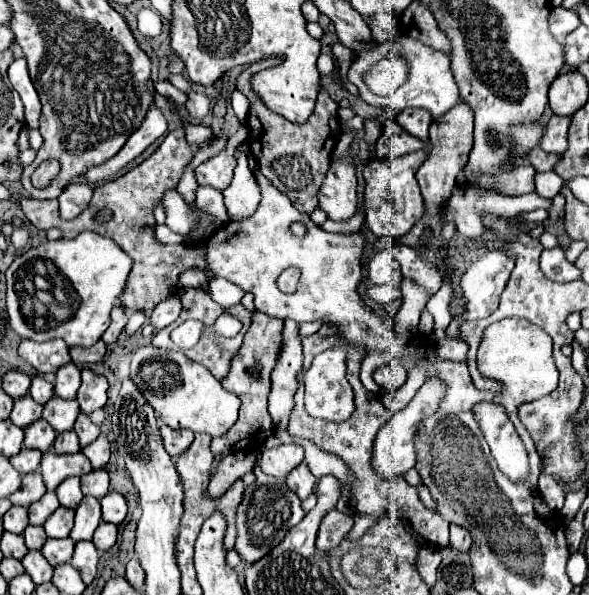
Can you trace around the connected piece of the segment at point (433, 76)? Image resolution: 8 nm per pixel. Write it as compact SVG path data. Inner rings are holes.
M401 36L399 44L375 44L369 52L361 54L355 58L355 62L351 64L349 68L349 74L347 74L349 82L353 82L359 90L359 96L373 104L373 106L389 106L389 108L397 108L397 110L403 110L403 108L425 108L433 114L433 118L439 118L441 114L445 114L449 108L453 108L457 102L459 102L459 92L457 92L457 84L453 80L453 74L451 74L451 66L449 66L449 56L445 56L445 52L437 52L417 40L409 40L409 36ZM385 54L399 54L399 56L405 56L405 62L409 64L409 80L393 94L393 96L375 96L373 92L369 92L369 88L365 86L363 82L363 74L373 66L375 60L383 58Z

